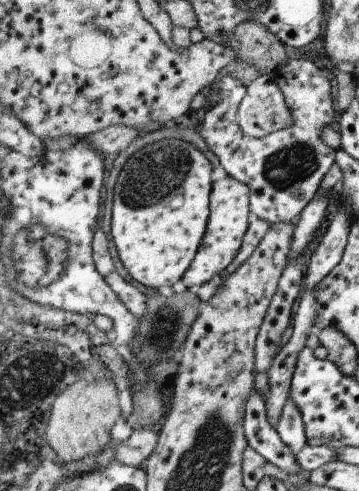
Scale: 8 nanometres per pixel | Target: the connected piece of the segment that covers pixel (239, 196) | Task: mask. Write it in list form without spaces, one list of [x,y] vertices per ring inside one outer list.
[[[226,176],[224,179],[216,181],[214,191],[212,192],[210,199],[210,220],[206,230],[206,238],[201,241],[201,247],[199,247],[198,255],[195,256],[193,263],[185,277],[182,279],[182,283],[185,287],[193,287],[197,285],[199,287],[205,285],[205,283],[216,280],[221,271],[225,271],[241,249],[241,243],[243,243],[243,237],[249,229],[249,213],[250,209],[250,194],[251,189],[249,185],[234,179],[233,176]]]

